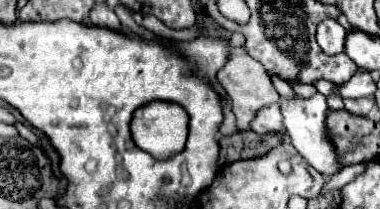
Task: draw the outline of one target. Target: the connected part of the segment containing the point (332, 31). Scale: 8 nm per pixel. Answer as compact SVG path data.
M326 18L326 22L318 24L316 40L320 48L324 50L324 54L334 56L334 54L344 52L344 38L346 38L346 30L336 20Z

